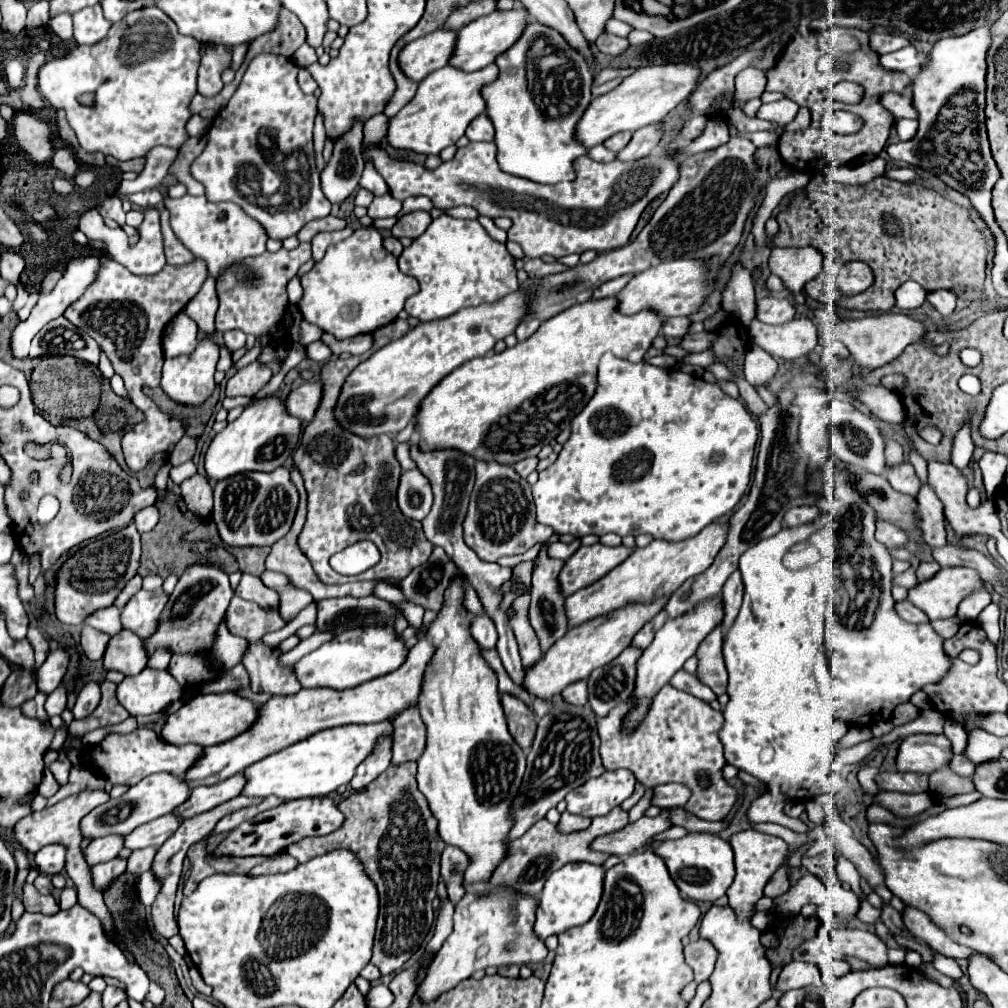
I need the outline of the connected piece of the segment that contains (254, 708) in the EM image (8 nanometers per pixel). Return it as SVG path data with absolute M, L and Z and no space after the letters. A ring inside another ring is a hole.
M210 693L210 695L198 695L188 699L176 713L172 713L162 729L162 737L172 745L218 745L232 737L238 737L240 733L248 731L256 717L260 715L260 705L256 705L252 699L236 695L236 693Z

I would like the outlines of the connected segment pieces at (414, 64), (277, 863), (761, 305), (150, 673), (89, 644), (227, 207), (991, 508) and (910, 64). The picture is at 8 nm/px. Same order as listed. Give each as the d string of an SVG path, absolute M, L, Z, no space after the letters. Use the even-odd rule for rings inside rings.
M438 29L400 51L400 67L412 81L422 81L428 73L448 65L456 47L456 31Z
M286 853L286 855L282 855L282 857L268 859L268 861L260 863L260 865L256 865L256 867L250 871L250 875L258 877L258 875L270 875L270 873L286 873L286 871L294 869L296 865L298 865L298 861Z
M764 297L764 299L758 299L756 303L756 311L758 311L758 317L760 321L764 323L770 323L770 325L778 325L778 323L786 323L790 319L794 319L794 305L784 299L784 297Z
M144 669L140 675L126 677L118 685L118 701L130 715L152 715L170 701L182 697L182 687L168 671Z
M84 627L82 629L80 645L82 645L84 655L90 661L100 661L104 657L104 649L106 649L108 641L110 641L110 637L106 633L102 633L102 631L96 631L92 627Z
M184 195L182 199L167 198L165 208L170 213L170 225L175 235L194 256L202 258L206 262L212 277L218 277L228 265L232 265L232 263L236 263L236 261L240 261L244 257L262 255L266 251L268 235L266 235L264 227L256 219L248 217L236 203L210 203L206 197Z
M936 459L928 461L928 485L934 489L938 499L944 503L944 517L948 519L948 523L954 529L956 535L960 535L960 537L968 537L968 535L994 537L996 533L1002 533L994 501L982 501L976 509L972 509L966 503L968 481L952 463L942 463L942 461L936 461Z
M904 47L900 51L888 53L880 57L880 63L884 69L892 69L892 71L906 71L908 75L916 75L920 71L920 61L918 61L918 51L916 47Z

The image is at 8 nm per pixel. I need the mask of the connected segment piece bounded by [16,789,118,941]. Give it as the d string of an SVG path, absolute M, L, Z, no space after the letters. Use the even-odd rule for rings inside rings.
M94 789L94 791L80 791L76 795L70 795L66 797L64 801L44 809L44 811L36 811L36 813L30 813L28 817L20 819L16 823L16 841L18 845L28 851L28 853L36 853L40 851L44 845L52 845L52 843L62 843L68 847L68 859L66 859L66 873L68 877L74 881L76 889L82 889L80 897L78 897L78 903L82 907L86 907L88 911L92 911L104 925L105 933L109 934L113 940L117 941L118 935L116 935L115 927L112 927L112 919L110 919L110 913L108 913L108 907L104 905L102 901L102 893L92 885L92 871L90 871L90 865L86 865L82 853L80 853L80 841L82 841L82 831L80 831L80 821L84 819L84 815L88 815L96 805L102 805L104 801L110 799L110 793L106 789Z

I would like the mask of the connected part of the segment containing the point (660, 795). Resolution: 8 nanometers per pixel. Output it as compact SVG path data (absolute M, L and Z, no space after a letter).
M664 783L652 787L652 805L664 809L664 807L676 807L684 805L690 799L690 791L684 789L684 785L678 783Z

